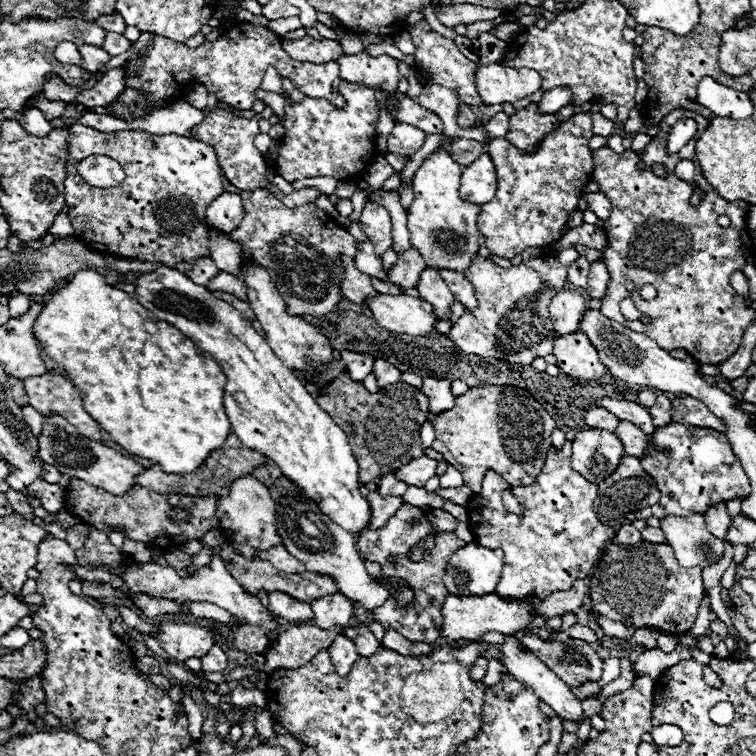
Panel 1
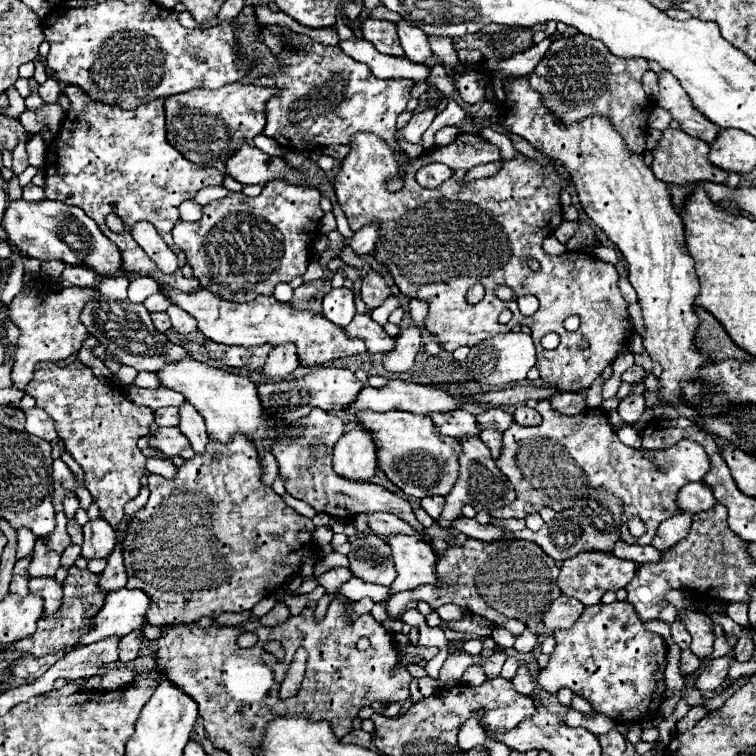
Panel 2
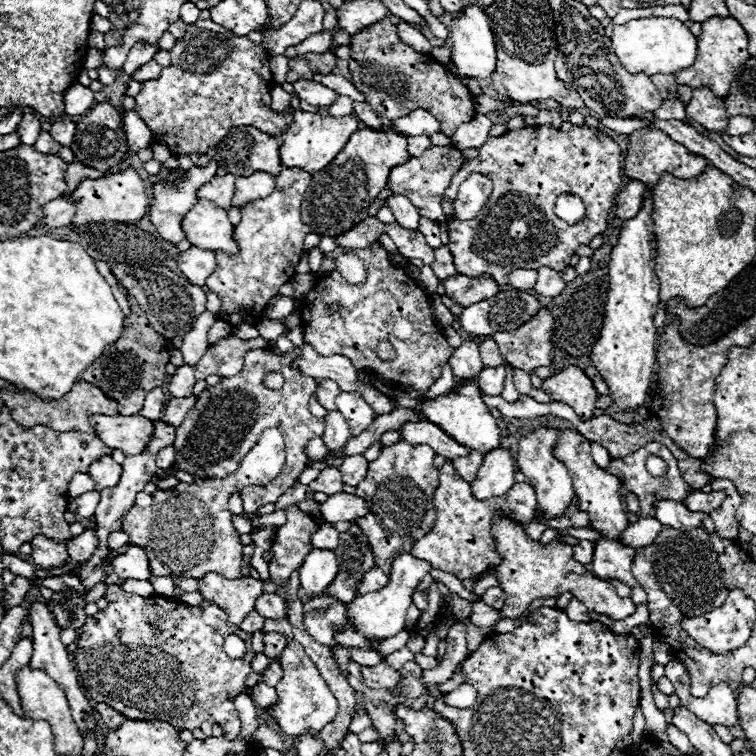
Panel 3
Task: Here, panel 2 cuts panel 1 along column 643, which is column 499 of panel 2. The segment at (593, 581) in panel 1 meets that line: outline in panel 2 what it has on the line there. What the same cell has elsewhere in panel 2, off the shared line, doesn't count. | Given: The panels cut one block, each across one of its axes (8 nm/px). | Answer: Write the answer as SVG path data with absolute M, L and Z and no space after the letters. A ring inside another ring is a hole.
M468 540L464 546L452 546L446 554L438 556L438 576L442 578L436 586L420 586L414 590L396 592L390 596L388 588L380 588L376 584L364 584L362 580L350 578L340 586L340 594L358 602L362 598L372 598L374 602L386 600L386 610L392 618L402 614L402 610L410 602L428 602L434 610L444 604L456 604L466 608L474 616L484 616L494 622L498 628L506 628L514 636L520 636L524 630L534 630L544 634L544 614L550 604L562 596L556 578L560 568L556 560L540 550L540 546L526 540L500 540L494 544L486 544L480 540Z

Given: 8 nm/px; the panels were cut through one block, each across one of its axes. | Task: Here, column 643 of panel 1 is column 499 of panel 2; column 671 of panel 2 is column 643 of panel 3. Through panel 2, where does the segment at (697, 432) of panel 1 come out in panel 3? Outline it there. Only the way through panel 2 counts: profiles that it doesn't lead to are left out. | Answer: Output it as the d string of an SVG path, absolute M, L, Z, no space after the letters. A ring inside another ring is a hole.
M658 442L646 444L644 448L636 450L636 452L630 454L630 456L624 456L624 458L618 458L618 460L610 460L606 472L612 474L612 476L616 476L616 478L624 478L626 482L622 482L622 490L624 490L624 492L634 492L634 494L638 496L638 500L640 500L638 518L654 516L654 502L658 502L658 500L674 500L674 502L682 502L682 500L688 496L688 492L690 492L688 484L684 482L684 478L682 478L682 474L680 474L678 460L672 456L672 452L670 452L666 446ZM650 452L652 452L652 454L660 454L660 456L666 460L668 472L666 472L664 478L650 478L650 474L646 472L644 462L646 462L646 458L650 456Z

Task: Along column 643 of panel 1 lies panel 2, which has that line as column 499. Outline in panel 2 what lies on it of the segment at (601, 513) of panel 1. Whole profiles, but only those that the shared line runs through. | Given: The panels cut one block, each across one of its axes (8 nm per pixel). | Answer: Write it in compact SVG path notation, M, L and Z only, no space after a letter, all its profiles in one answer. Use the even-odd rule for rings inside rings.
M460 438L460 442L464 448L464 454L460 456L460 478L458 478L456 486L452 488L452 492L446 496L446 506L438 520L442 526L448 526L450 520L456 520L456 516L460 516L462 506L466 506L466 504L474 506L476 512L482 512L482 510L492 512L492 510L504 508L516 500L516 492L514 492L510 480L500 472L500 468L496 466L496 460L492 458L492 454L484 446L484 442L480 438L476 438L476 440Z

